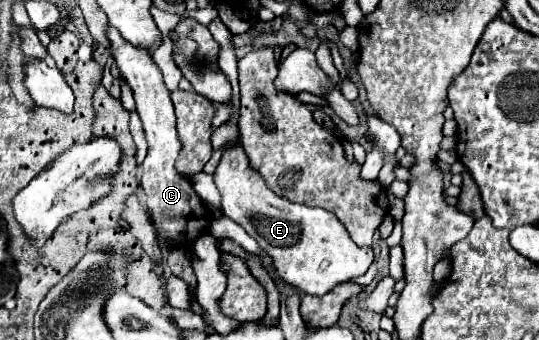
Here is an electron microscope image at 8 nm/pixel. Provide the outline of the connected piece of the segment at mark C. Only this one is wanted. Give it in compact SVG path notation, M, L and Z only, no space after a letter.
M107 27L107 33L109 33L109 41L111 41L111 55L121 71L121 75L127 79L127 83L133 89L137 113L143 121L143 129L145 129L147 143L149 143L149 153L141 165L141 169L143 169L141 187L145 189L147 211L151 215L153 227L159 233L159 249L163 255L167 255L167 247L183 245L183 247L191 249L191 245L203 233L207 233L211 213L205 205L201 205L201 199L195 193L191 179L187 179L185 175L181 175L175 169L175 159L181 153L181 141L179 141L177 129L175 129L175 113L173 113L169 89L165 87L163 75L149 53L129 45L129 41L125 41L113 27Z

